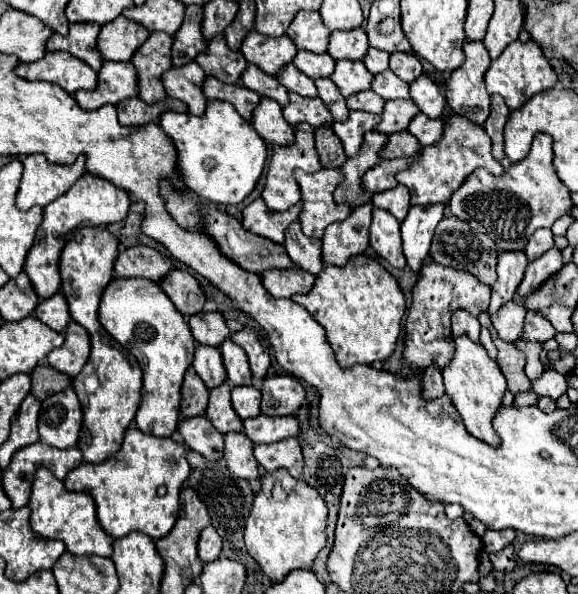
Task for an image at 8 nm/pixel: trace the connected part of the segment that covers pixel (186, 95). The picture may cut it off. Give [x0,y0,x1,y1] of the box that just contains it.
[161,61,207,115]

